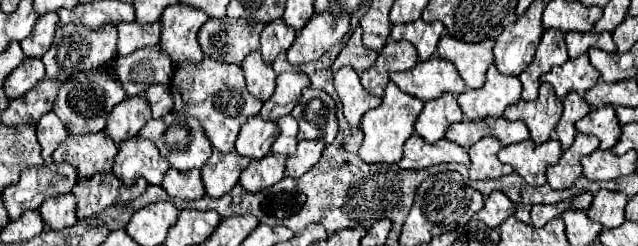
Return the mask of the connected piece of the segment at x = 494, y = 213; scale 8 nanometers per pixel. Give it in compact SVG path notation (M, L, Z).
M493 192L489 198L485 198L485 206L479 210L479 220L483 220L489 228L497 228L513 214L515 204L503 192Z

